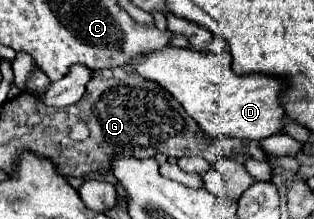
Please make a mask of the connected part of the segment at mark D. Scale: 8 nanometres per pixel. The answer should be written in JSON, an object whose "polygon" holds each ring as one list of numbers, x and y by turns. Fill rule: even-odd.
{"polygon":[[166,46,140,56,132,64,136,66,136,72,142,74,142,78,166,88,210,136,262,140,280,132,284,126,284,108,278,100,282,82,272,76,234,74,230,52,212,54]]}

